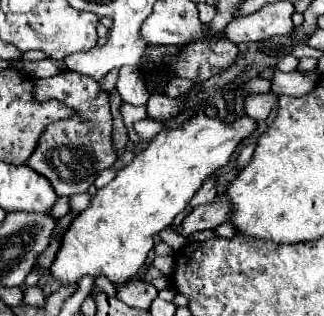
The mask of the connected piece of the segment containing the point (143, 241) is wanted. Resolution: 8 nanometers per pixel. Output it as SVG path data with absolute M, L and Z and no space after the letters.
M199 108L189 120L185 120L177 128L165 126L147 144L145 150L135 154L135 158L129 166L121 168L105 188L97 190L89 208L83 210L73 220L71 228L63 236L63 244L61 244L57 258L55 258L53 266L49 268L51 276L61 280L63 286L79 282L79 278L85 274L91 274L91 276L105 274L111 282L127 282L129 278L133 278L139 272L139 268L145 264L147 252L153 248L153 236L173 224L175 216L181 214L189 206L191 198L201 188L201 184L209 176L213 176L215 170L223 168L229 162L235 148L239 146L239 142L249 138L255 130L257 130L257 122L253 118L249 118L247 114L241 118L235 118L233 124L227 124L221 118L209 118L203 112L203 108Z

